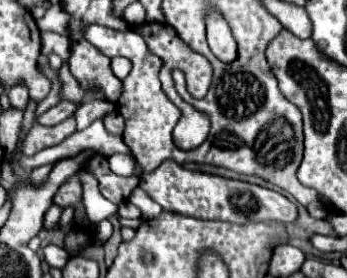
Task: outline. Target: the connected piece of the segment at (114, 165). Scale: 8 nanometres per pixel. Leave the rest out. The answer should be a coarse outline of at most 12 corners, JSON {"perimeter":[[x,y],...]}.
{"perimeter":[[113,154],[109,166],[119,176],[139,176],[131,154]]}

